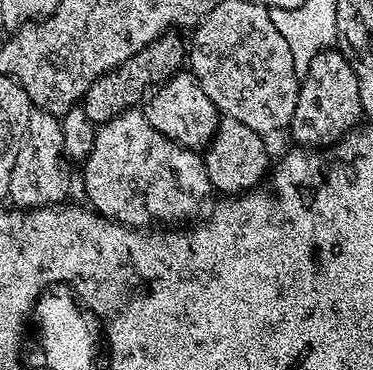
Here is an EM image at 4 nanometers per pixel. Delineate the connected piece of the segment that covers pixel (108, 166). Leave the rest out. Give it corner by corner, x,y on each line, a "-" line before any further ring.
142,109
121,111
112,117
112,121
101,124
94,133
92,153
88,153
81,167
82,187
90,198
89,206
106,219
135,229
146,229
151,225
185,224
195,218
193,215
201,209
202,202
212,195
205,158
195,148
182,147
164,137
164,133
152,129

